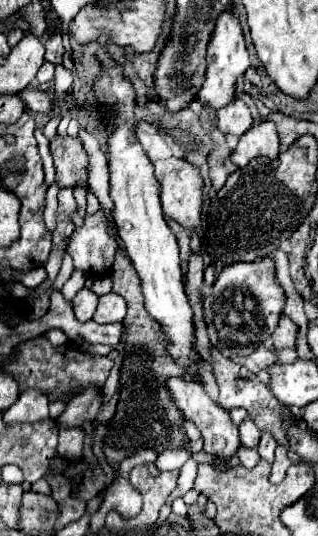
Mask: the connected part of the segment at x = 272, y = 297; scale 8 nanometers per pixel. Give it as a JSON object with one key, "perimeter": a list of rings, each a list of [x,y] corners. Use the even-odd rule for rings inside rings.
{"perimeter":[[[273,258],[257,262],[239,262],[221,270],[213,284],[213,294],[205,298],[207,334],[223,356],[247,356],[277,328],[279,316],[285,306],[285,292],[275,278]]]}

